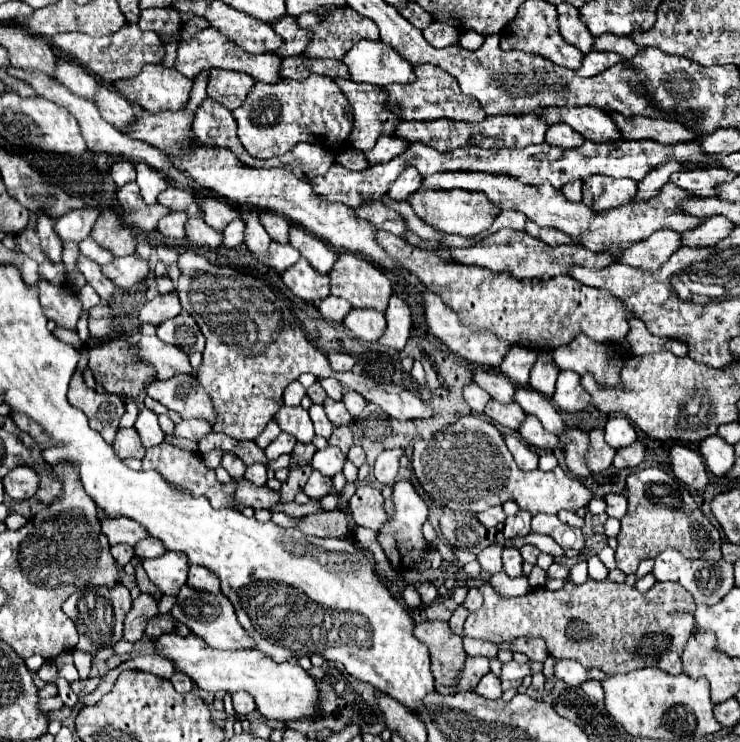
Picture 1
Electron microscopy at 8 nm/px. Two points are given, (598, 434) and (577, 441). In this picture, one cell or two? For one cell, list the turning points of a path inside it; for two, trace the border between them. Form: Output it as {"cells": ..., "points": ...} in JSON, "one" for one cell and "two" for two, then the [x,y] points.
{"cells":"two","points":[[589,433],[590,447],[586,456],[586,460],[588,463],[588,468],[590,468],[594,475]]}

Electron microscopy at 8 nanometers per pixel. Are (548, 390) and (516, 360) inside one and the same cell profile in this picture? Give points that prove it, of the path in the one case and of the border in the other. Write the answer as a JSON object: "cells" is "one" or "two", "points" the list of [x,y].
{"cells":"two","points":[[528,386],[530,372],[533,370],[534,364],[537,362],[537,357],[539,355]]}

